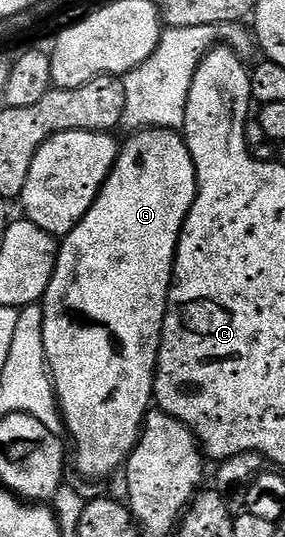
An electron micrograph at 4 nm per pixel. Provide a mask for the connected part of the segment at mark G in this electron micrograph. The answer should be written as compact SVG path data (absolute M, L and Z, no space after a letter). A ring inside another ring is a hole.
M148 127L145 131L136 131L129 136L127 143L121 144L118 159L106 178L106 184L96 197L96 201L88 209L86 216L78 222L61 240L58 249L58 260L52 273L52 281L48 281L46 295L40 301L44 313L44 353L46 366L50 372L50 380L54 383L54 394L58 396L58 409L62 413L65 434L70 434L74 442L72 447L72 463L78 466L82 475L90 479L102 479L114 470L121 468L138 444L142 429L142 421L146 412L151 410L154 398L154 372L158 366L158 346L162 340L162 322L166 312L166 298L174 278L174 254L178 251L178 238L182 232L184 221L194 204L198 192L198 178L190 150L186 148L186 140L178 131L169 131L159 127Z

